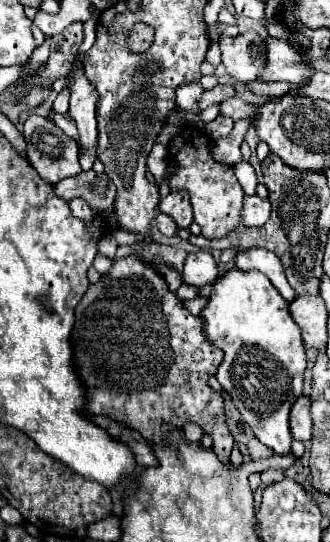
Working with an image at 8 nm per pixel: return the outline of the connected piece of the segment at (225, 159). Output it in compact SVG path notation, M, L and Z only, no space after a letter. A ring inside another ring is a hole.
M242 119L234 123L231 133L226 137L217 138L211 142L211 154L217 162L227 166L235 166L242 161L240 146L246 132L254 126L253 120Z

